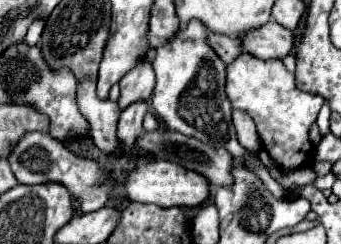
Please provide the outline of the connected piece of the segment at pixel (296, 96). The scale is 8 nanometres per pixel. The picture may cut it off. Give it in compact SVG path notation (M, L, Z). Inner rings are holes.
M241 53L231 65L227 65L225 93L235 109L243 109L253 117L263 151L267 151L273 167L283 175L313 161L315 145L309 139L309 129L317 121L323 97L299 91L283 61L261 61L249 53Z

